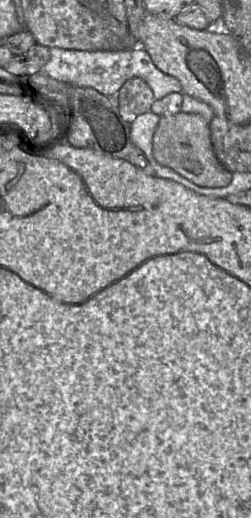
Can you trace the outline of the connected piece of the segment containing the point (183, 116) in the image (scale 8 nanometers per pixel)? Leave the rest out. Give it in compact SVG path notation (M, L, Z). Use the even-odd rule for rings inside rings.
M179 112L160 115L153 135L153 156L158 163L173 169L201 187L225 187L232 180L232 173L218 160L213 150L210 121L199 114Z

